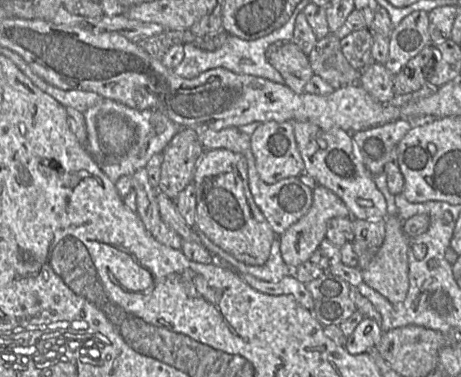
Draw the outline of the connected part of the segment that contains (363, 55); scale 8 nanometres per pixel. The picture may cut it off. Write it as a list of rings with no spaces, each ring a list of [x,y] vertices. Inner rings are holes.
[[[369,28],[351,32],[340,40],[341,51],[350,65],[363,71],[375,63],[371,54],[373,33]]]

